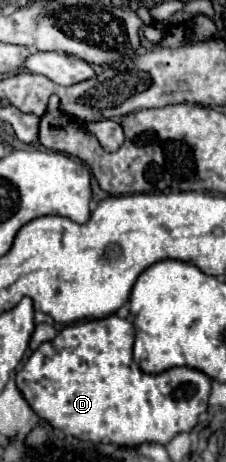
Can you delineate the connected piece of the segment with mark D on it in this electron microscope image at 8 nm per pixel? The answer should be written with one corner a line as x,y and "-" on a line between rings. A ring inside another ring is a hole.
116,314
66,326
54,340
44,342
28,358
16,374
16,386
40,420
46,420
52,428
78,440
116,446
138,446
144,442
168,444
176,434
190,432
196,426
198,416
206,412
210,378
204,372
186,366
176,366
156,376
142,372
132,358
134,334
136,330
130,320

